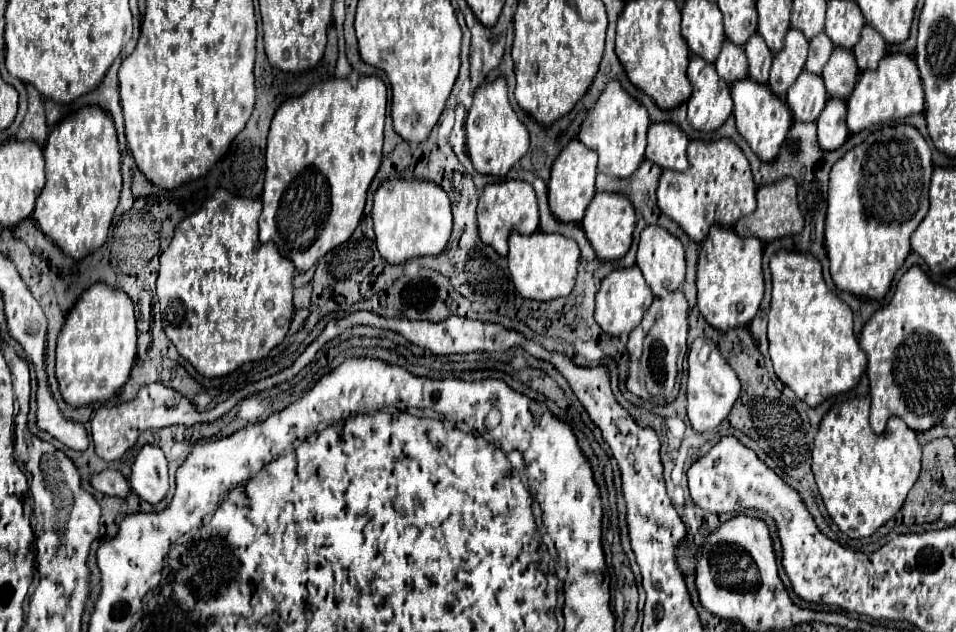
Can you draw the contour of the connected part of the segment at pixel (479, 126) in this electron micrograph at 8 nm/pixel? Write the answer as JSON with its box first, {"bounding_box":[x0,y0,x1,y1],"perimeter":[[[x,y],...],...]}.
{"bounding_box":[465,77,529,177],"perimeter":[[[503,77],[481,85],[473,95],[473,105],[465,121],[465,149],[473,167],[483,175],[503,177],[529,149],[527,127],[517,119],[507,99],[507,83]]]}

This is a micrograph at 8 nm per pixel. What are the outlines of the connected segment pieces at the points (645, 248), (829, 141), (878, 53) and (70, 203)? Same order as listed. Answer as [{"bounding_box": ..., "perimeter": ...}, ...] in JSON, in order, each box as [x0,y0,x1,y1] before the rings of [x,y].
[{"bounding_box":[637,225,685,297],"perimeter":[[[647,225],[639,241],[637,267],[643,271],[655,297],[677,291],[685,281],[685,251],[681,241],[659,225]]]},{"bounding_box":[817,97,849,151],"perimeter":[[[831,97],[823,109],[823,113],[817,119],[817,143],[823,151],[833,151],[839,149],[847,137],[849,137],[849,129],[845,123],[845,101],[843,99],[835,99]]]},{"bounding_box":[853,25,887,71],"perimeter":[[[865,25],[863,33],[861,33],[861,39],[855,45],[853,53],[855,53],[857,65],[859,65],[861,71],[875,69],[879,65],[879,61],[887,53],[887,43],[885,43],[885,39],[871,25]]]},{"bounding_box":[33,105,121,261],"perimeter":[[[95,105],[83,107],[49,133],[43,153],[47,183],[37,197],[33,219],[51,241],[59,243],[67,257],[81,261],[107,241],[119,203],[121,151],[115,137],[115,123],[103,109]]]}]

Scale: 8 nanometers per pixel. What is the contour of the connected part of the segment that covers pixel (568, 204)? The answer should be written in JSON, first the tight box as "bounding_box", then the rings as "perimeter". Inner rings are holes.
{"bounding_box":[549,139,597,223],"perimeter":[[[573,139],[555,159],[549,179],[549,207],[553,215],[563,223],[581,223],[587,205],[595,195],[595,175],[597,175],[597,157],[593,149],[587,149],[583,143]]]}

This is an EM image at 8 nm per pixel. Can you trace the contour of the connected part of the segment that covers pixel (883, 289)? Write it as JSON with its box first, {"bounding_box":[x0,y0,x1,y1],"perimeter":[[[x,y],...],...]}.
{"bounding_box":[825,125,931,299],"perimeter":[[[911,125],[877,129],[833,165],[829,177],[825,249],[831,265],[831,279],[841,291],[863,299],[883,299],[889,293],[897,269],[903,265],[911,251],[909,237],[927,215],[931,173],[931,149],[921,133]]]}

